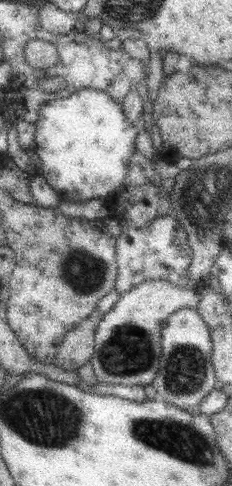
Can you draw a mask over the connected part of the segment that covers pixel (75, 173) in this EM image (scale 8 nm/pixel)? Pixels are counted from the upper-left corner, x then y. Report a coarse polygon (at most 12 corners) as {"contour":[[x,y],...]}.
{"contour":[[107,92],[37,111],[32,151],[62,197],[104,198],[138,127]]}

